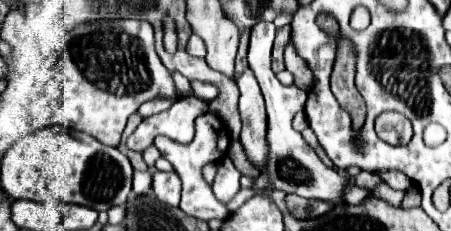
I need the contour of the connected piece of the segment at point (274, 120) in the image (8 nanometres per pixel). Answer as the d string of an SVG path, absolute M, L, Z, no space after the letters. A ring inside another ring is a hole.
M260 22L254 24L252 36L250 36L250 48L248 48L248 66L256 74L256 80L262 88L262 96L266 100L266 112L268 112L268 144L270 144L270 156L266 172L260 174L260 178L254 180L252 188L266 188L274 186L278 190L284 190L286 194L298 194L302 198L314 198L314 200L328 200L332 204L340 204L344 184L350 182L350 178L344 174L340 176L332 168L324 166L324 162L316 156L316 152L306 144L300 132L292 128L292 118L296 112L304 110L306 92L298 86L284 86L276 74L270 70L270 54L272 54L272 42L274 42L276 26L272 22Z

